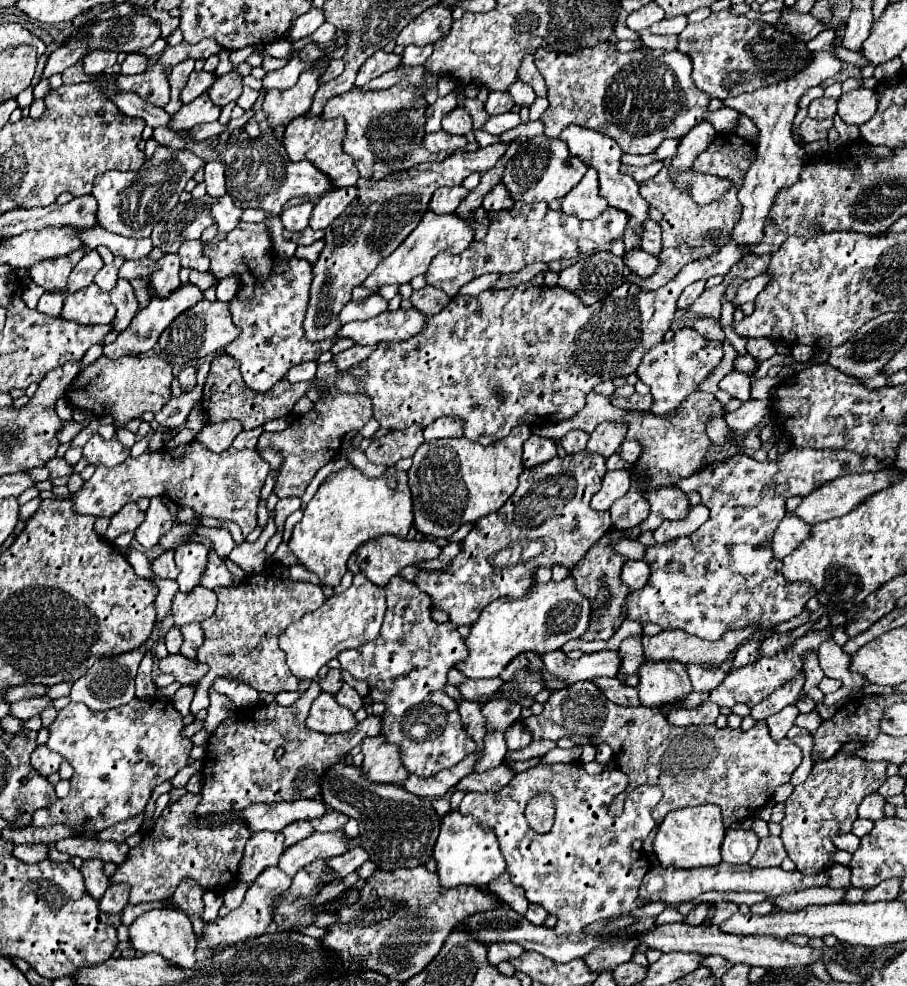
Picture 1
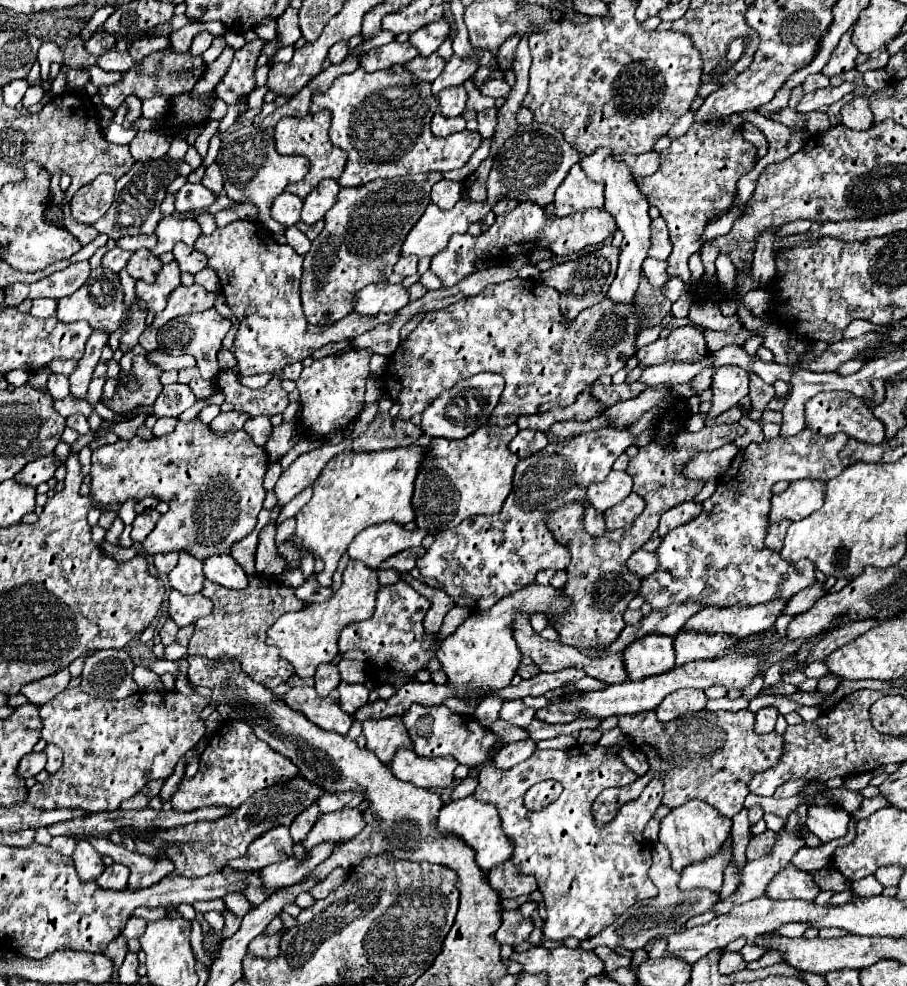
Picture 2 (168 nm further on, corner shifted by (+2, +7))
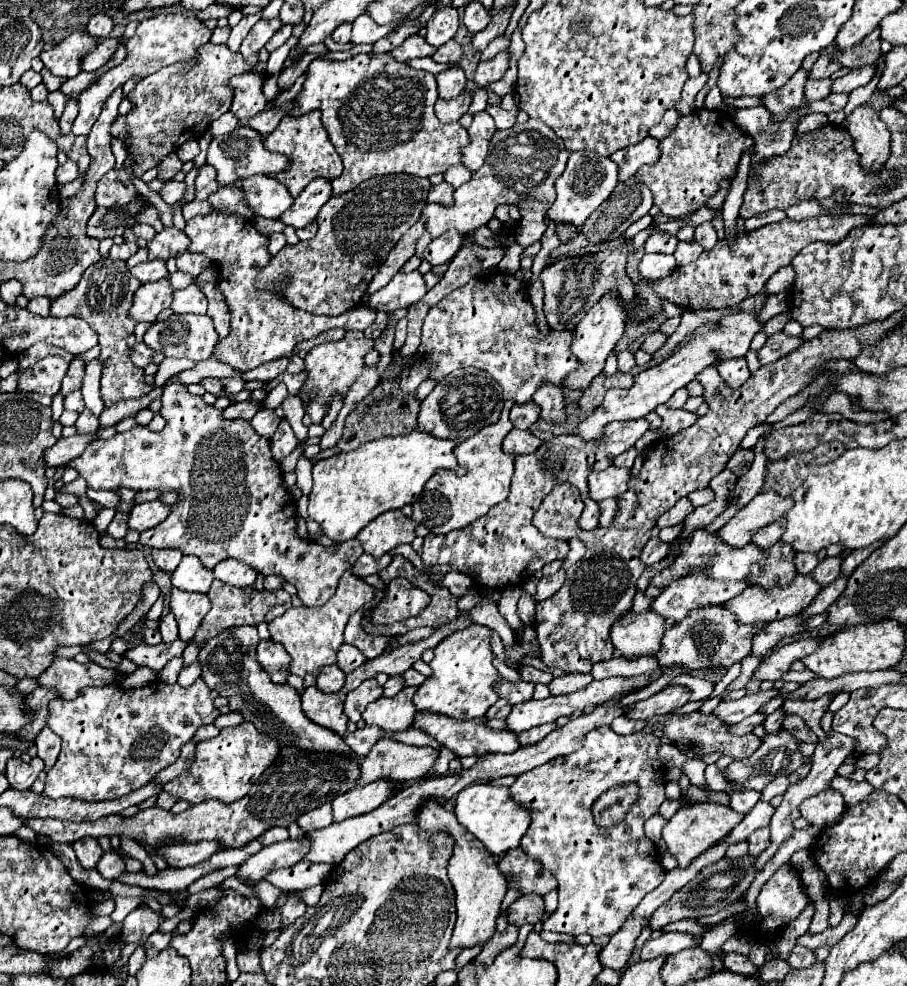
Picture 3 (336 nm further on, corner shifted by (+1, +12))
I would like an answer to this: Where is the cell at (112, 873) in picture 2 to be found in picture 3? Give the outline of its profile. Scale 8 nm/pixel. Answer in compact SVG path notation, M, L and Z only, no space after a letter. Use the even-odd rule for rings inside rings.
M105 851L101 861L97 863L97 871L105 879L117 879L125 871L125 863L123 863L123 859L115 851Z

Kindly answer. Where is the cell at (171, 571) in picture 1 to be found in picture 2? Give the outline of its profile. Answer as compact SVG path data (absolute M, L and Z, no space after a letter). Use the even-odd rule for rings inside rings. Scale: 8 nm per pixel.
M168 552L168 554L156 554L154 556L154 566L158 572L168 574L174 570L174 566L178 564L178 554L176 552Z

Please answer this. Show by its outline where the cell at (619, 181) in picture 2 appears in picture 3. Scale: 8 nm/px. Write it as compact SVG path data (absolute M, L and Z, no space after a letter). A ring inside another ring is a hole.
M617 289L607 291L601 297L601 301L597 305L593 305L593 309L589 309L589 313L579 321L579 325L573 331L573 341L571 341L569 349L577 357L579 367L575 369L575 373L569 373L569 377L565 377L565 389L587 389L591 385L591 381L603 371L607 355L613 351L613 347L617 345L617 341L621 339L621 335L625 331L625 317L627 315L621 309Z

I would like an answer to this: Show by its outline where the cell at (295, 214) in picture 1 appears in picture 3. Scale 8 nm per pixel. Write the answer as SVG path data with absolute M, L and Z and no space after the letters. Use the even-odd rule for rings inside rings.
M253 175L241 181L241 191L245 197L245 205L253 211L253 215L279 219L283 211L287 211L293 203L293 197L273 177Z

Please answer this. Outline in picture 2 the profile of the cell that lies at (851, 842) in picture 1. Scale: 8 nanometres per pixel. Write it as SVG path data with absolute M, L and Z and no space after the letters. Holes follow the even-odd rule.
M812 806L808 810L808 822L806 826L822 840L830 842L834 838L840 838L846 834L850 822L850 814L842 808L830 808L830 806Z

